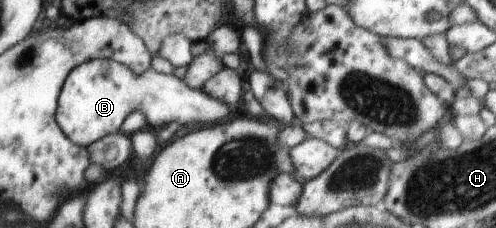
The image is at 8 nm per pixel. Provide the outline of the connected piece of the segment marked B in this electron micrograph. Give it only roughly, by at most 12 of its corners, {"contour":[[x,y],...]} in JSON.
{"contour":[[112,59],[73,70],[58,122],[86,147],[141,111],[153,131],[216,124],[228,104]]}

